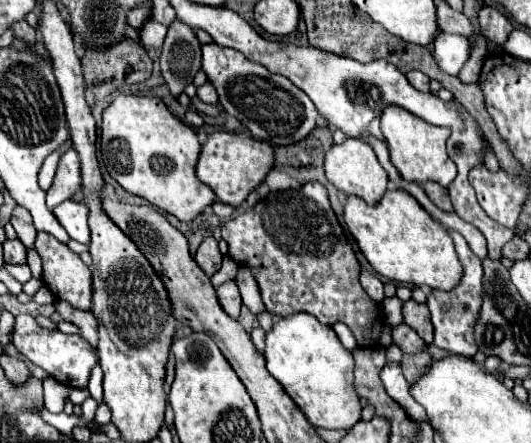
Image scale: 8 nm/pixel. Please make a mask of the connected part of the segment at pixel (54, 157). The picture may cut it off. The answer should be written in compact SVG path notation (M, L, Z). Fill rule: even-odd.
M67 139L61 147L57 147L57 151L53 151L53 153L45 159L45 163L43 163L41 171L39 171L39 185L41 185L45 191L51 187L53 177L55 177L55 169L57 169L57 163L59 163L61 155L63 155L67 149L71 149L71 139Z

